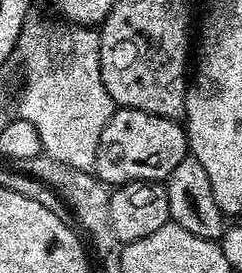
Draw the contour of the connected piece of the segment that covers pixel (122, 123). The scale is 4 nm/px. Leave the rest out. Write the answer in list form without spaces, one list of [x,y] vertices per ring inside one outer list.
[[[121,107],[112,110],[105,129],[101,129],[93,174],[108,185],[146,179],[166,181],[173,169],[177,169],[177,165],[188,155],[187,132],[180,120],[157,117],[141,109]]]

